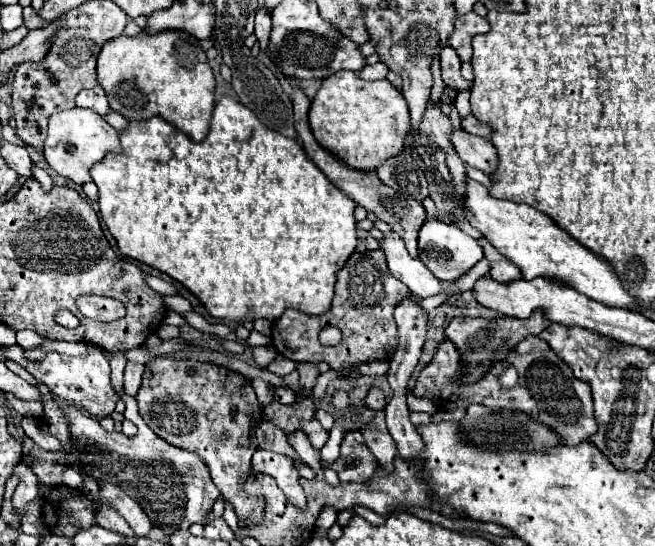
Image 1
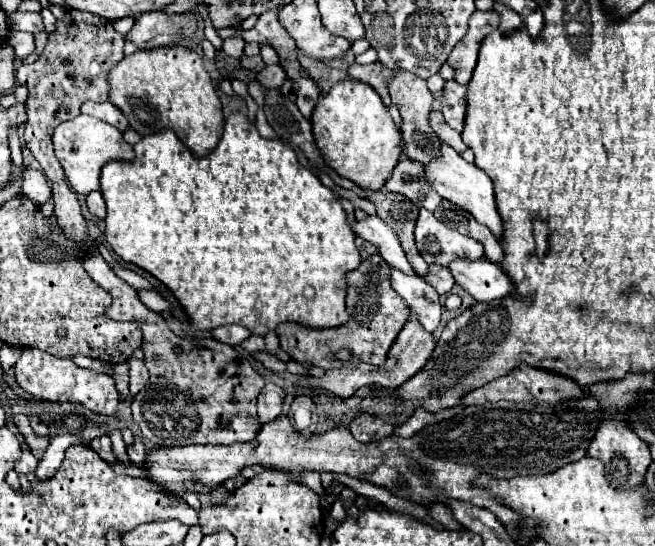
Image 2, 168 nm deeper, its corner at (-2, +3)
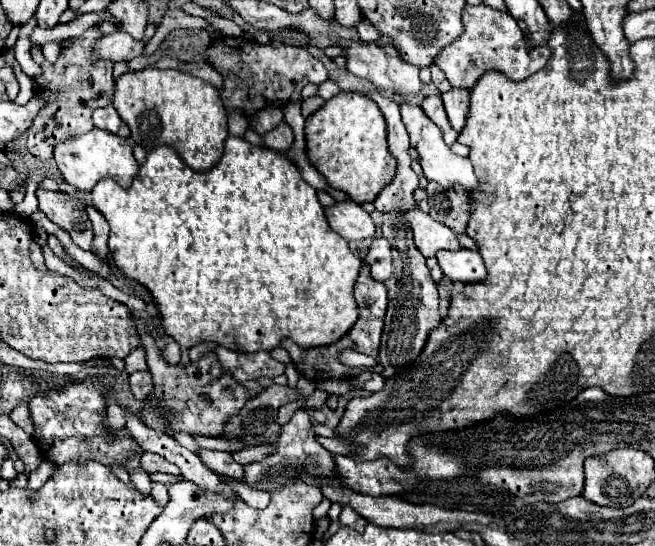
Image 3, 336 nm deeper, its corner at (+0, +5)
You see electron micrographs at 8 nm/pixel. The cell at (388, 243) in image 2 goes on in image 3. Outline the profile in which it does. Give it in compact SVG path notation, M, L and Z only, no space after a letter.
M335 202L325 208L325 216L329 226L345 240L363 240L375 234L371 216L357 202Z

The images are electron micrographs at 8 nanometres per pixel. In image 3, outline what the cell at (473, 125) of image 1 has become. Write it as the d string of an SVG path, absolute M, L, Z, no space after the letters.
M453 88L453 90L449 90L441 96L443 96L443 102L445 102L445 110L447 110L451 126L457 132L461 132L463 126L465 126L467 114L469 114L469 90Z

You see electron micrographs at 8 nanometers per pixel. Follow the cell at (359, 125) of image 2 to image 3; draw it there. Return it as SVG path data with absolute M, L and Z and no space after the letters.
M339 92L305 120L309 162L325 176L327 184L345 192L353 202L373 202L395 178L397 160L387 148L387 130L377 104L357 92Z

